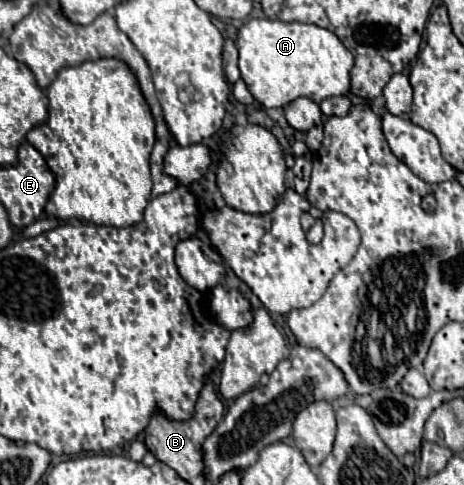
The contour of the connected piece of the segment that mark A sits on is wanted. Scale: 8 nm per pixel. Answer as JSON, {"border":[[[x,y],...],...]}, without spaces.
{"border":[[[250,19],[238,31],[236,45],[240,51],[240,73],[252,97],[266,109],[284,107],[298,97],[320,103],[328,97],[350,91],[352,53],[328,29],[306,23],[282,23],[270,19]]]}

